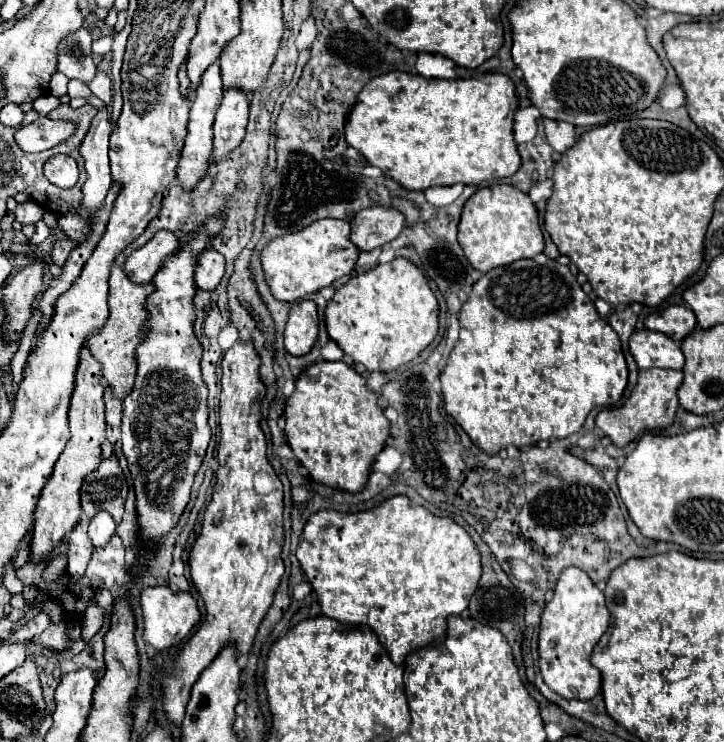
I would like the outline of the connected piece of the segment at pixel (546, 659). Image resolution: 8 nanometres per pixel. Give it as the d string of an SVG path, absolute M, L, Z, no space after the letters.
M566 568L554 588L554 598L550 602L546 602L546 608L542 612L542 624L540 624L540 638L538 638L538 652L540 652L540 672L544 682L558 692L560 696L564 696L566 700L592 700L600 688L602 688L602 674L598 668L594 668L590 664L590 654L594 650L594 646L600 642L602 634L608 630L610 626L610 610L606 608L606 598L604 592L590 580L590 576L586 576L582 570L578 568Z

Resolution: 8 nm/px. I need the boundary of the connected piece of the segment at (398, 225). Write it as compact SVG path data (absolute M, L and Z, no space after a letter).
M372 206L358 212L352 222L350 240L360 250L374 250L382 244L394 240L406 226L406 216L396 208Z

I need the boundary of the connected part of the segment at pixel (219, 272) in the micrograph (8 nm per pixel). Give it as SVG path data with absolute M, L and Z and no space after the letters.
M214 248L204 250L204 254L200 254L198 264L196 264L196 276L194 276L196 286L200 290L212 292L224 276L224 266L226 266L226 262L224 262L222 254L218 254Z

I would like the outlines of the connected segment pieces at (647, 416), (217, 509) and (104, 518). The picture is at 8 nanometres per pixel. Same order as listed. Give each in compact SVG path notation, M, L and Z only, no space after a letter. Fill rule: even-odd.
M662 368L640 370L638 384L632 390L630 398L624 402L624 406L602 410L596 416L596 426L620 448L630 444L634 438L642 436L644 432L650 432L652 428L668 428L668 426L672 426L672 422L676 418L676 412L680 408L676 392L678 392L682 380L684 380L682 370L662 370Z
M238 340L224 354L220 384L220 466L216 470L212 500L204 512L202 534L196 538L188 560L192 582L206 606L206 620L182 648L176 660L174 678L162 682L164 710L174 724L180 724L184 718L196 678L228 640L236 642L242 656L250 652L258 626L262 624L284 576L284 562L280 556L282 546L278 542L278 538L284 536L284 494L282 482L268 462L268 444L260 428L260 406L266 396L266 384L260 378L260 356L252 340ZM256 472L268 472L274 478L274 490L270 494L264 496L254 490L252 478Z
M100 512L98 516L94 516L90 520L90 528L88 528L88 538L92 542L92 548L104 548L110 538L114 536L114 530L116 530L116 524L114 520L110 518L110 514L106 512Z

